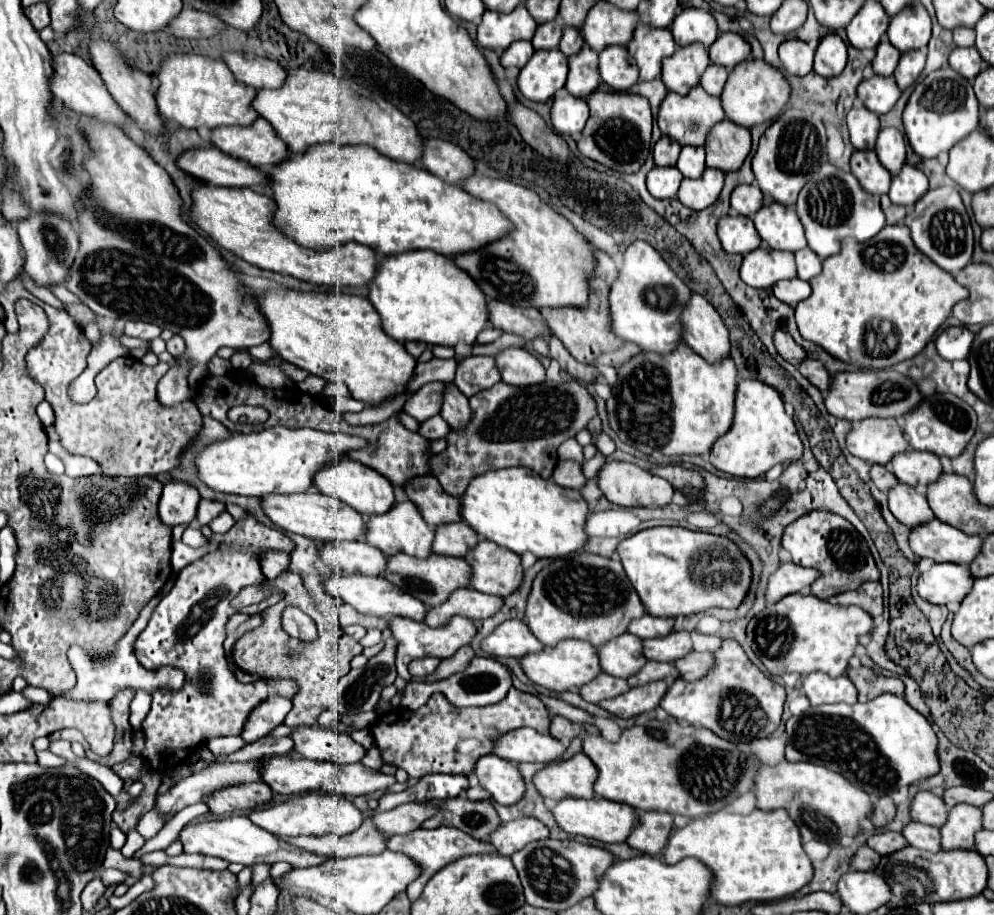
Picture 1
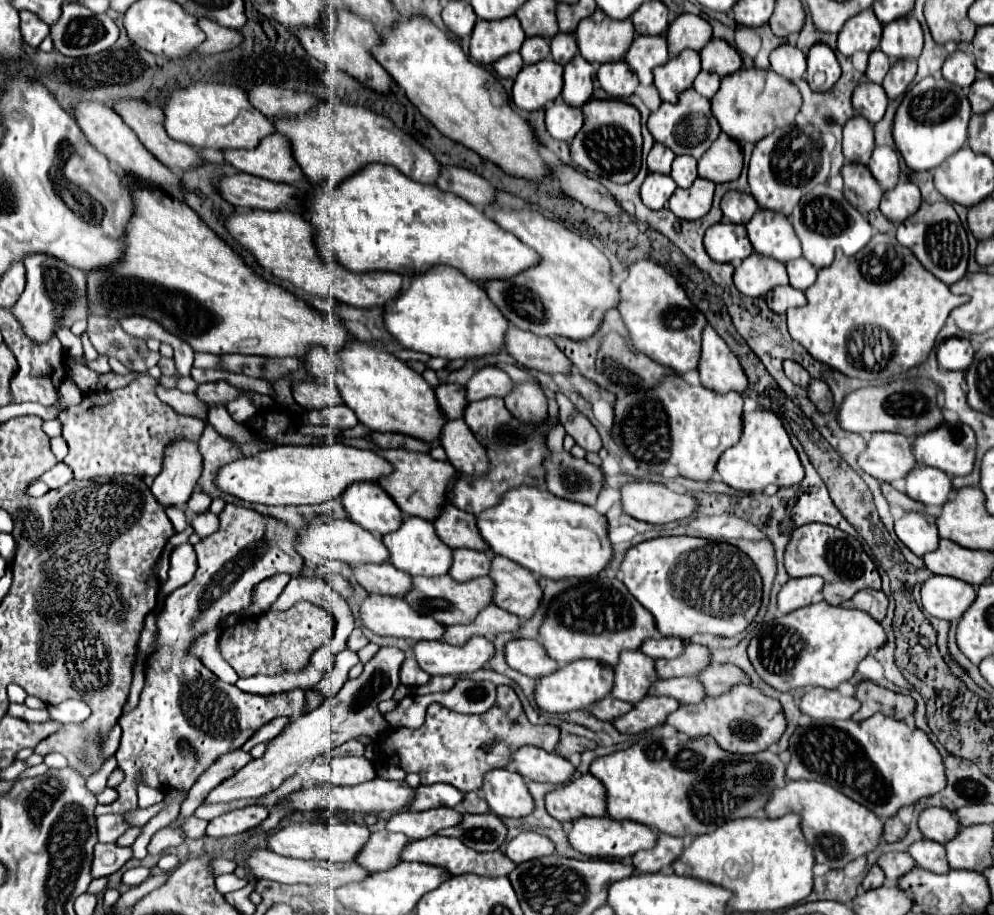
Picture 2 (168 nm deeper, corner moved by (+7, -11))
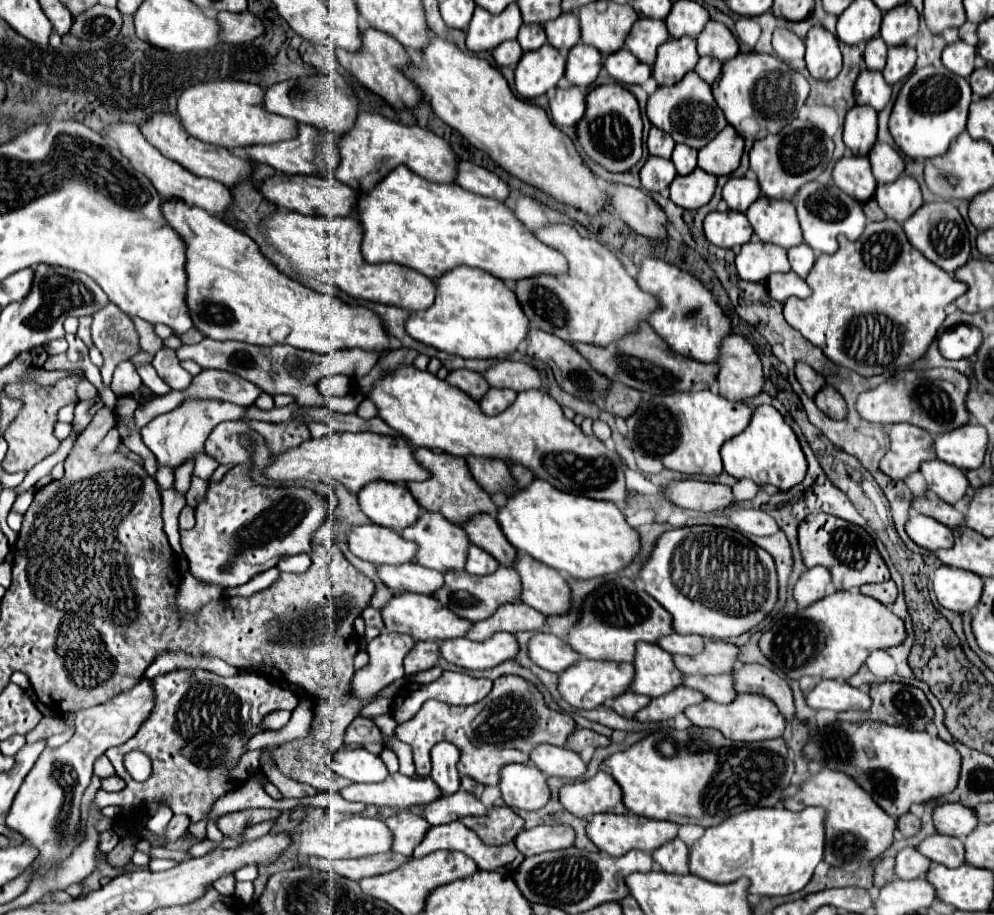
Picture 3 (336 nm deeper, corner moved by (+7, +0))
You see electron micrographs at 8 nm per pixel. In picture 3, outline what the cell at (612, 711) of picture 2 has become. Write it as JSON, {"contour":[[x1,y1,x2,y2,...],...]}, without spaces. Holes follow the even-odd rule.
{"contour":[[623,692,621,696,617,696,613,700,613,710,619,714,619,716,625,716,625,718,633,718,635,712,639,708,643,708,645,704,649,704,649,696,641,696,641,694,635,694,635,692]]}

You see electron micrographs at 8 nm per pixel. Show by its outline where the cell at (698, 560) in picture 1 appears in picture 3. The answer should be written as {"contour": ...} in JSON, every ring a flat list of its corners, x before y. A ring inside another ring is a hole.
{"contour":[[691,526,663,532,653,546,651,556,643,562,639,578,645,584,645,592,653,596,671,616,673,632,699,634,705,638,731,638,749,632,759,624,777,602,777,574,773,558,747,540,741,532,717,526]]}

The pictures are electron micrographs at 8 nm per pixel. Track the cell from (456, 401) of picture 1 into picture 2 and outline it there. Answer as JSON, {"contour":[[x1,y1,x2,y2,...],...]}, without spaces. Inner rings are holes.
{"contour":[[463,419,449,421,443,427,441,445,447,451,449,463,459,473,479,477,485,475,485,471,489,471,489,459,485,455,485,447,477,443,477,439,473,437,473,433,469,431]]}

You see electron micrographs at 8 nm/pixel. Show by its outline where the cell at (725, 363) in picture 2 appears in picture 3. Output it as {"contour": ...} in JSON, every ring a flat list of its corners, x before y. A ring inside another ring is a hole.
{"contour":[[729,334,721,340,717,358,717,384,719,394,727,400,747,400,757,396,763,388,761,360,755,348,737,334]]}

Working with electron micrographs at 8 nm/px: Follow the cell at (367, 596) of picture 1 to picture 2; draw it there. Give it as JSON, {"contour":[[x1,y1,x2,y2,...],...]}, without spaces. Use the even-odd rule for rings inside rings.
{"contour":[[369,595,361,605,361,619,377,635,391,635,409,641,441,641,445,627,429,615,413,611,403,597]]}

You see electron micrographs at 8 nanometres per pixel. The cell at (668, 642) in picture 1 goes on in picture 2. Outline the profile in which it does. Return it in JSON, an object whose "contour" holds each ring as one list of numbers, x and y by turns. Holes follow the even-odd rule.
{"contour":[[689,643,683,651,681,657,677,659,657,659,657,673,661,679,673,679,673,677,697,677,703,667,711,663,711,651,703,645,693,645]]}

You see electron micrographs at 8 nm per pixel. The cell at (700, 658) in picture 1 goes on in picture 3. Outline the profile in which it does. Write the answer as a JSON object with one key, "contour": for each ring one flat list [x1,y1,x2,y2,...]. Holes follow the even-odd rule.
{"contour":[[741,664,741,666,735,666,731,676,735,680,737,692,755,692,755,694,769,696,787,720,793,718,795,706,793,706,791,688,771,668,763,664]]}

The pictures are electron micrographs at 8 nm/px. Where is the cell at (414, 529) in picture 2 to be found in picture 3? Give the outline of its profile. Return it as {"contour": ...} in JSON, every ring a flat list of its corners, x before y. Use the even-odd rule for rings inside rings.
{"contour":[[423,512,417,522,409,528,403,528,399,532,405,540,411,540,417,544,417,552,415,552,415,562,425,566,425,568,431,568,431,570,437,570,437,572,449,572,449,570,463,570,465,566,465,552,469,548,469,538,467,534,451,524,449,520,445,520,441,514,437,512]]}

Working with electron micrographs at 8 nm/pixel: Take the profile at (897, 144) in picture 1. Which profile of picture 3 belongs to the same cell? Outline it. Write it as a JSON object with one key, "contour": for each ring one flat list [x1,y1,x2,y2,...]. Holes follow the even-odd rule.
{"contour":[[877,142,871,148,867,158,873,166,873,176,881,184,889,184,889,182,897,180,903,174,903,168,905,168,903,158,899,156,899,152,893,146,889,146,885,142]]}

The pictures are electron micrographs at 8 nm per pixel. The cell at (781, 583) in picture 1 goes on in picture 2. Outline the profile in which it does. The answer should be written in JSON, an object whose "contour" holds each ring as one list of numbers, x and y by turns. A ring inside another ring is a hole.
{"contour":[[821,577,789,579,789,583,783,585,783,589,779,591,777,607,783,615,791,613,799,607,805,607,805,605,813,603,813,597,817,593,821,593,821,589,823,589,823,579]]}

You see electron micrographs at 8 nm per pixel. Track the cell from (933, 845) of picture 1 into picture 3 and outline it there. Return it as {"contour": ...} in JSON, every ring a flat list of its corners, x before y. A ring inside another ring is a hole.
{"contour":[[933,834,927,836,919,848,917,848,923,856,927,856,931,862,955,868,961,862,965,862,963,858,963,844,959,838,951,838,945,834]]}

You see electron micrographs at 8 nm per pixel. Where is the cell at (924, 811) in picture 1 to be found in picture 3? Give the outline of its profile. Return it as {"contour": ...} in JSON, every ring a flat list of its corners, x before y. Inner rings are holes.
{"contour":[[945,802,935,806,933,824,939,834,965,838,977,826,977,816,973,816,973,810,965,808,963,804]]}

